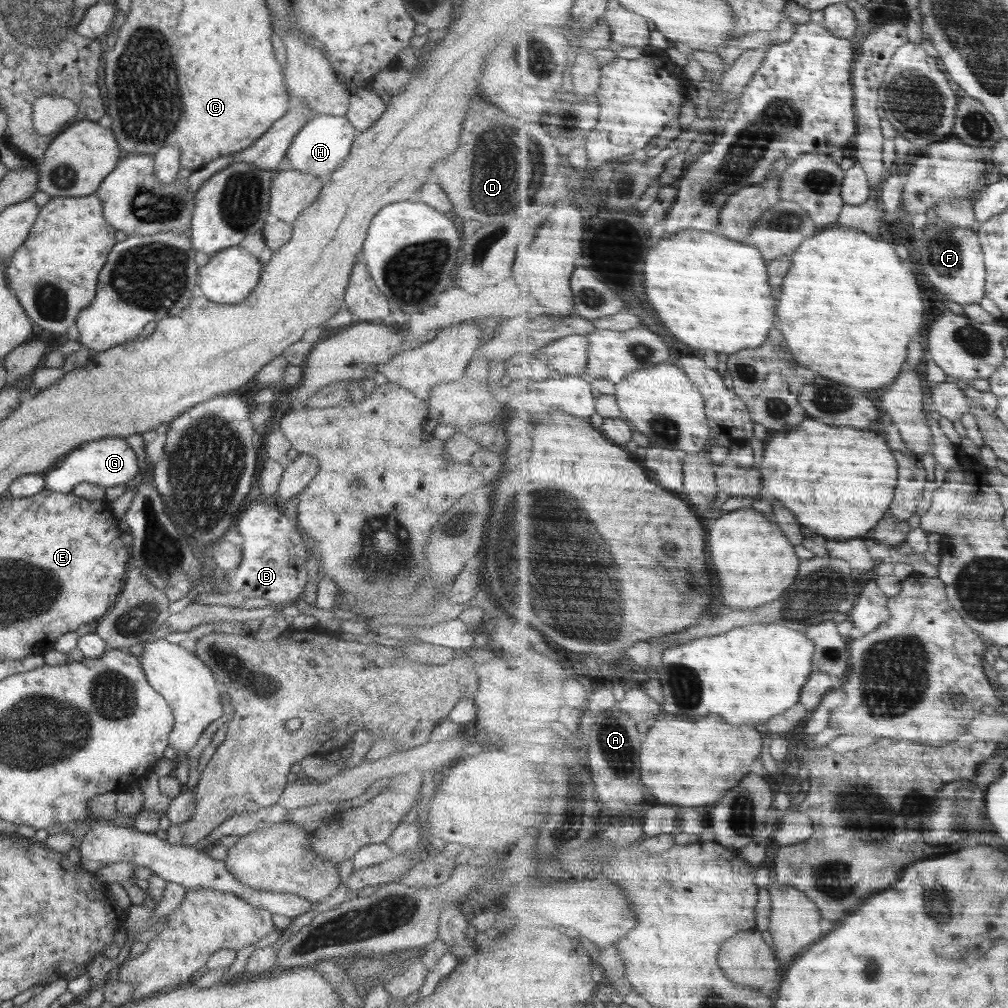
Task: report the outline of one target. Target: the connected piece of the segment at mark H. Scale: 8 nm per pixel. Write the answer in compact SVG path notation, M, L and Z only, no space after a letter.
M328 114L312 115L293 138L286 156L290 169L302 171L317 177L328 177L346 160L358 131L345 116L328 116Z

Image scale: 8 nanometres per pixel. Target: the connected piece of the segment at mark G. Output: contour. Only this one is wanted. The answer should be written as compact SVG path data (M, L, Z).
M106 437L80 444L78 448L68 453L58 468L50 470L45 475L45 488L52 489L54 492L67 493L72 492L78 483L92 483L106 489L119 484L133 484L140 475L136 453L128 443L121 437Z

